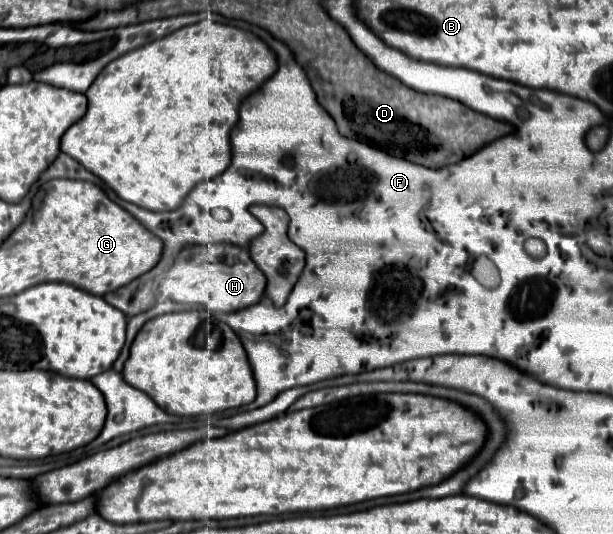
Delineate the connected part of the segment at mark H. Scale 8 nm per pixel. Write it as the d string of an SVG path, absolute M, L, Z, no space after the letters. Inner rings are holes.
M222 242L222 244L208 244L208 246L190 246L190 244L184 246L176 254L172 268L160 276L158 292L160 292L160 298L168 298L172 302L190 304L190 306L204 306L210 312L234 312L234 310L242 310L246 306L256 304L264 296L264 288L266 288L266 278L258 270L258 266L252 262L248 250Z

